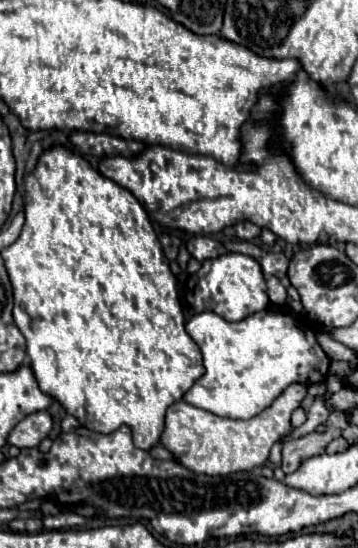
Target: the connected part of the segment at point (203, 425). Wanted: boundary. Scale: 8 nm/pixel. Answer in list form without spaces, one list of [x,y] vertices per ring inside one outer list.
[[[293,383],[267,409],[245,421],[219,417],[205,409],[177,401],[169,405],[165,413],[165,429],[159,443],[173,455],[177,463],[195,473],[229,475],[235,471],[251,471],[253,467],[263,465],[269,457],[271,445],[291,431],[291,413],[301,405],[305,393],[305,385]]]

